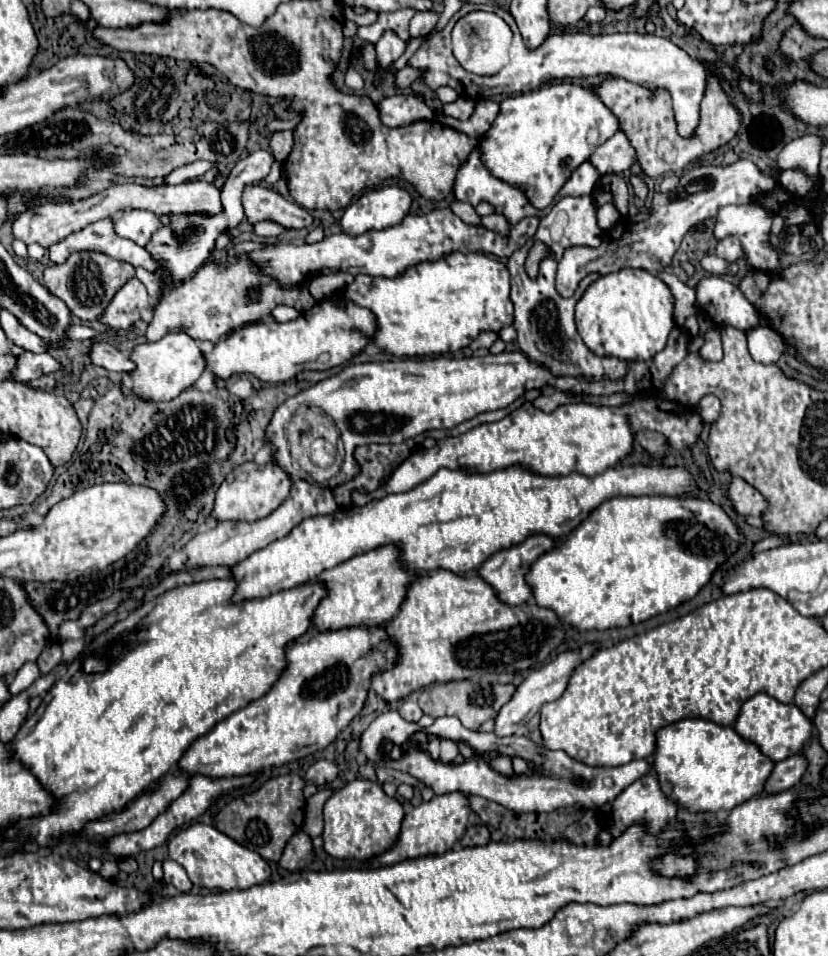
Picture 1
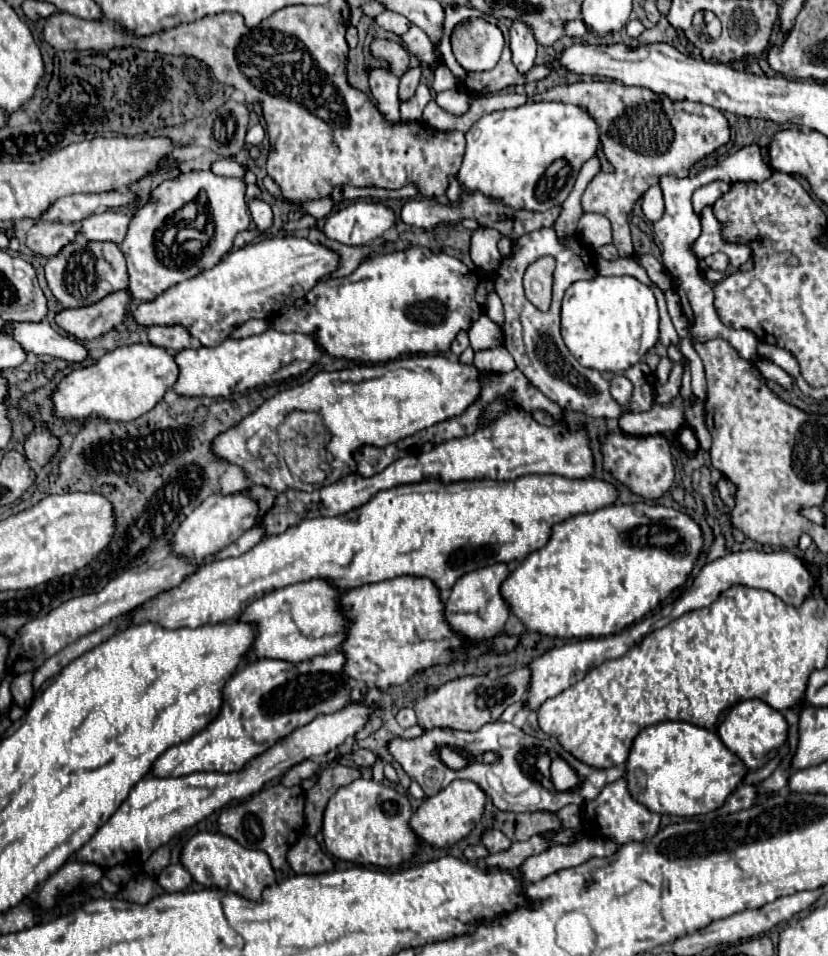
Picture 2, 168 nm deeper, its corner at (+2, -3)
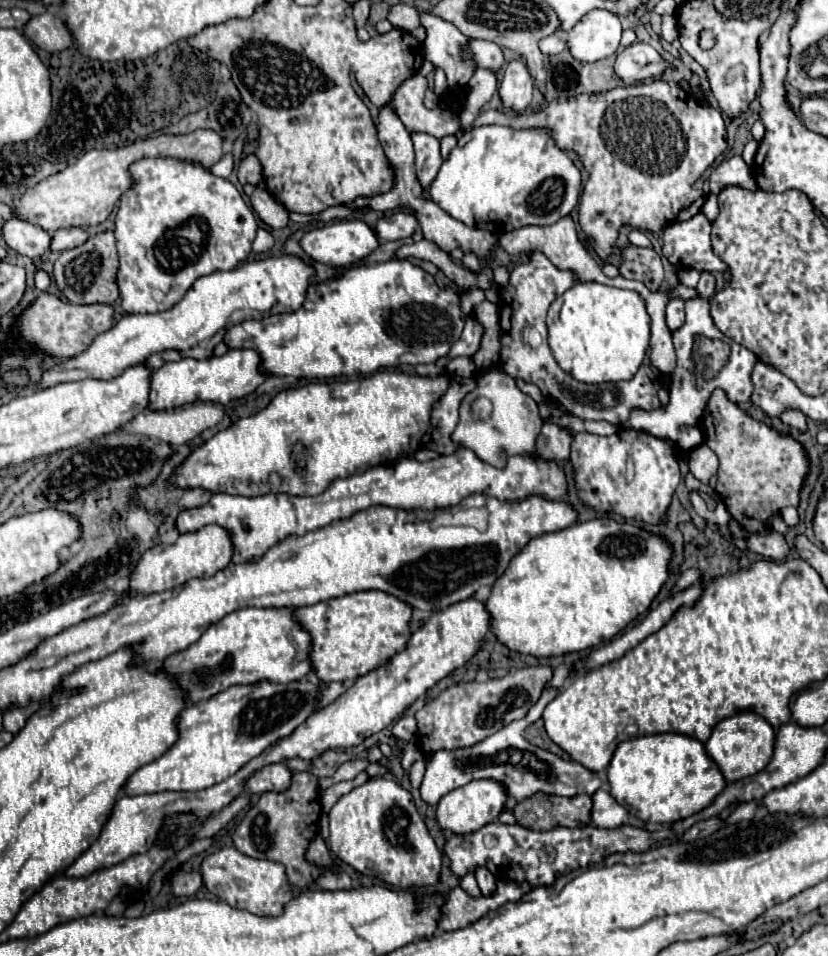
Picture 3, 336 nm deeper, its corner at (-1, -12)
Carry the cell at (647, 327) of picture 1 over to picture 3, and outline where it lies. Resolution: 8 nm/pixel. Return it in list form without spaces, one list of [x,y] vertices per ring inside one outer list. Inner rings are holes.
[[[576,283],[550,305],[548,343],[558,365],[582,383],[632,379],[642,365],[650,343],[650,315],[646,303],[636,291],[602,283]]]

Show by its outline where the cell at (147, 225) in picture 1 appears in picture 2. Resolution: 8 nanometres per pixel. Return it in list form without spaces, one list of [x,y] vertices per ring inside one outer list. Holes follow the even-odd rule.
[[[97,212],[79,222],[81,238],[85,240],[109,240],[119,244],[127,234],[127,214],[119,212]]]

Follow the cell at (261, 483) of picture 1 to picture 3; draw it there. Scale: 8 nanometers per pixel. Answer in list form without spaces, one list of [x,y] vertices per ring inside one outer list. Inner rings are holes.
[[[216,523],[210,527],[202,527],[202,531],[194,531],[190,535],[180,535],[176,543],[172,545],[156,545],[150,551],[146,551],[136,565],[132,577],[130,577],[130,593],[160,593],[174,587],[180,587],[182,583],[194,579],[194,577],[210,577],[216,575],[220,569],[224,569],[234,555],[234,543],[230,543],[230,535],[222,531]]]

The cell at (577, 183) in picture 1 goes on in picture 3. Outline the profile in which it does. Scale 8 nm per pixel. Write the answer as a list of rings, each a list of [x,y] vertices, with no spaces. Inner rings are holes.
[[[396,211],[396,213],[388,215],[388,217],[382,217],[376,223],[378,237],[386,239],[386,241],[412,237],[416,229],[418,229],[418,219],[414,219],[414,215],[408,213],[408,211]]]

